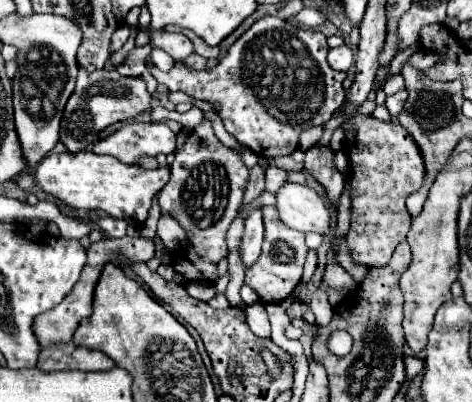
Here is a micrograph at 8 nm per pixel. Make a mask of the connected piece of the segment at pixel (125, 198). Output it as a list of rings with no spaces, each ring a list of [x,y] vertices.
[[[83,150],[63,160],[61,154],[49,154],[35,172],[37,186],[41,186],[45,192],[53,194],[67,206],[77,210],[103,210],[113,218],[127,220],[135,228],[141,228],[145,224],[153,196],[163,190],[163,186],[169,182],[169,176],[169,168],[145,170],[135,164],[123,164],[113,156],[93,154],[91,150]]]

